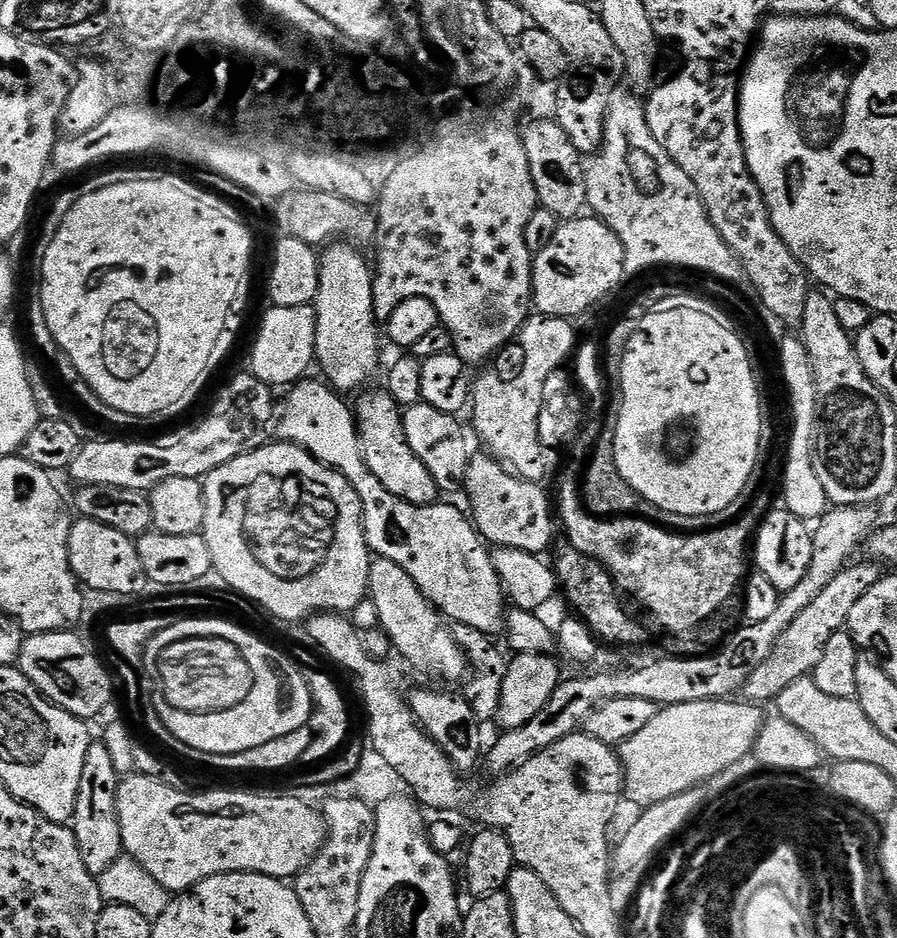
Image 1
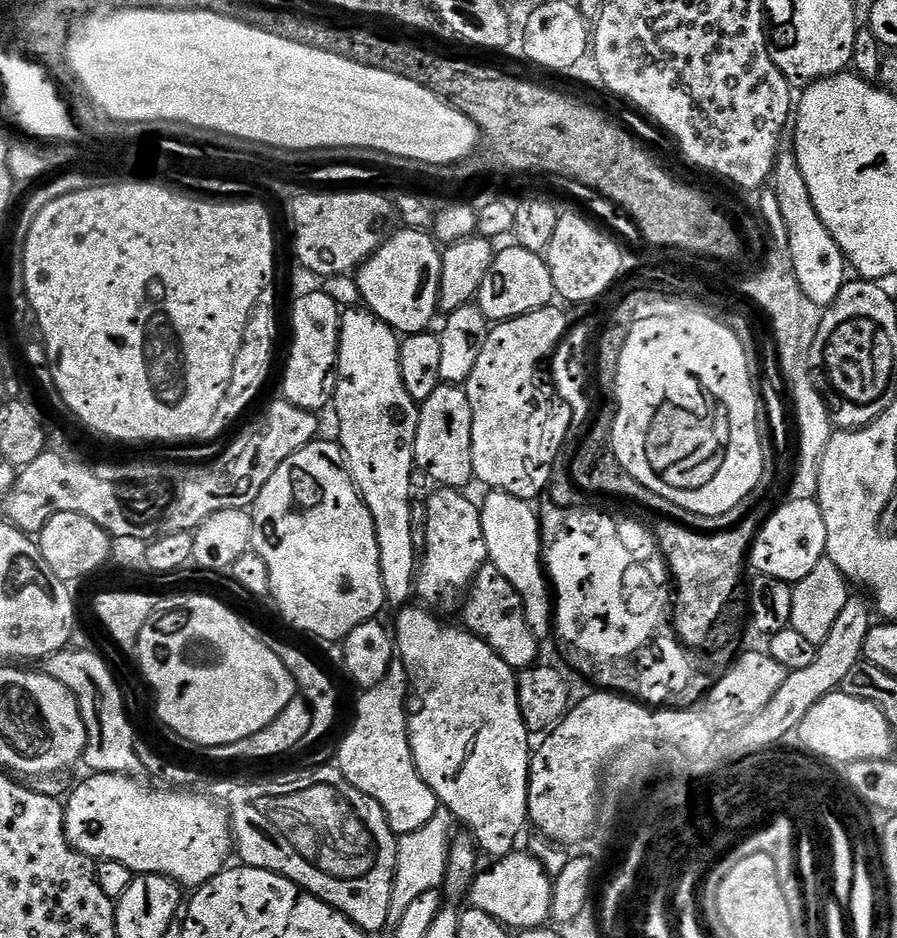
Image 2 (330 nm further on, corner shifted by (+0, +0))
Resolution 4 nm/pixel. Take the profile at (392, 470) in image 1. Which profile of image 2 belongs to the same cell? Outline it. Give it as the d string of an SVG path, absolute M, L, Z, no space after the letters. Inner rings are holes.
M437 487L435 491L422 517L424 546L414 589L415 595L421 596L425 600L421 601L433 609L448 608L456 599L457 603L465 595L480 567L488 563L486 534L482 534L477 501L475 504L470 497L464 496L468 494L458 488Z

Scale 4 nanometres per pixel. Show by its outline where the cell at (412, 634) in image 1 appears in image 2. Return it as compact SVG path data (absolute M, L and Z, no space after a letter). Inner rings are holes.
M405 606L395 613L396 628L394 627L394 648L398 653L398 659L404 663L405 670L408 671L408 682L410 685L410 695L406 705L408 713L408 741L410 742L410 750L412 757L416 763L418 774L422 778L422 782L426 782L426 786L430 786L430 790L434 790L434 794L440 800L441 805L447 808L452 814L453 821L465 824L467 831L473 840L476 841L479 851L487 854L489 852L492 858L509 856L517 847L516 839L524 832L524 824L529 823L528 819L528 771L532 765L533 745L528 745L530 733L526 722L522 718L522 710L518 706L518 686L516 685L517 673L510 666L506 666L506 662L502 662L502 658L498 658L498 654L494 654L494 650L490 650L490 646L486 646L486 642L482 642L477 636L473 636L471 632L463 627L451 628L448 624L443 624L436 615L427 607L412 608L413 606Z

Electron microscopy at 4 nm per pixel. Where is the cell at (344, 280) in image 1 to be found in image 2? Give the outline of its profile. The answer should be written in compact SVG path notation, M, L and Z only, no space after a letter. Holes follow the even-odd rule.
M367 307L343 309L334 377L334 408L336 404L336 424L340 427L338 443L344 451L352 481L356 483L364 505L370 510L370 518L374 518L384 598L396 610L405 607L411 601L408 599L413 599L418 571L418 550L414 546L412 533L412 472L416 468L414 438L418 434L420 410L418 402L410 398L410 393L402 382L400 341L398 333L389 324L382 322L382 318L368 311Z

